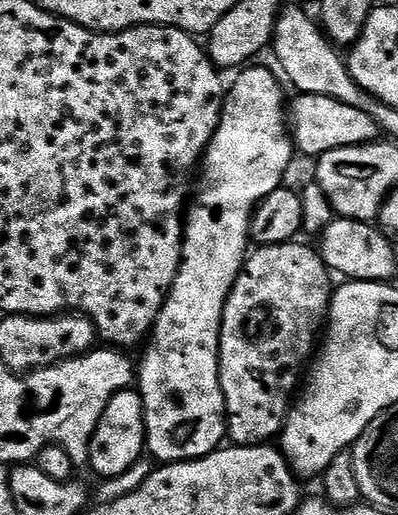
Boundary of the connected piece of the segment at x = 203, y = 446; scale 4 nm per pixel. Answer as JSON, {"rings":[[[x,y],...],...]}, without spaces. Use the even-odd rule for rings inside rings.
{"rings":[[[257,65],[246,66],[238,74],[242,75],[228,88],[221,120],[205,149],[203,166],[195,183],[197,203],[190,202],[187,207],[187,218],[183,223],[181,267],[177,270],[173,287],[169,290],[169,297],[157,322],[153,324],[141,363],[139,359],[139,394],[145,406],[147,451],[161,465],[207,457],[218,450],[226,438],[225,398],[221,392],[217,360],[221,348],[223,309],[247,258],[245,246],[251,243],[249,222],[253,219],[253,209],[286,182],[289,162],[295,156],[291,127],[287,122],[287,99],[285,103],[285,95],[281,92],[282,80],[265,67],[253,66]]]}

